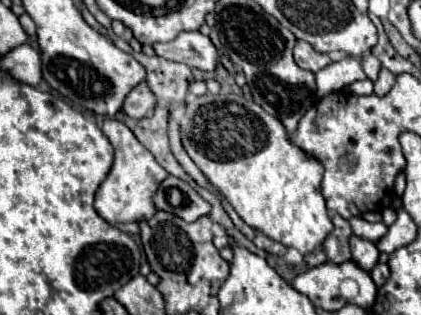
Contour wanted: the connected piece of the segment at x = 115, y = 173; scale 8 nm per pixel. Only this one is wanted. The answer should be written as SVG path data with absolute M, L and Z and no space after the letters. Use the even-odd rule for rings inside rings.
M105 118L103 134L109 138L111 146L115 148L115 160L113 160L113 166L111 166L107 178L101 182L99 190L95 192L95 210L111 226L115 226L127 234L137 234L139 222L143 218L149 220L157 212L151 196L155 194L155 188L159 188L161 180L167 178L167 172L157 164L157 160L151 156L151 152L147 152L147 148L141 146L141 142L123 122Z

